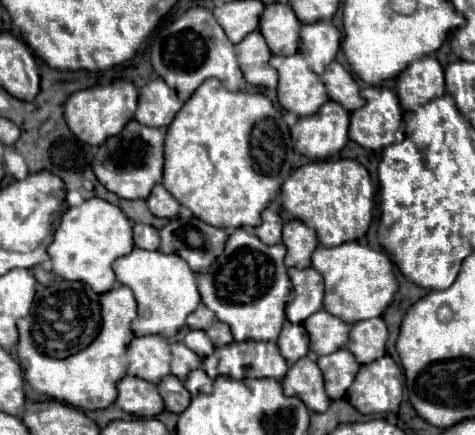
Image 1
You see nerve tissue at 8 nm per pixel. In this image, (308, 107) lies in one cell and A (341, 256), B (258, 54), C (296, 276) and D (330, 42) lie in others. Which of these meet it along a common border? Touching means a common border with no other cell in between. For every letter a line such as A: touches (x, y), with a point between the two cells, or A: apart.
A: apart
B: touches (275, 70)
C: apart
D: touches (307, 65)

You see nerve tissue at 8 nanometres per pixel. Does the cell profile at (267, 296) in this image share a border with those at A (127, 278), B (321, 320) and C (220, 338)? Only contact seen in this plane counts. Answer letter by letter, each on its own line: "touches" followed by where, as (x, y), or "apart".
A: touches (198, 288)
B: apart
C: touches (227, 326)

